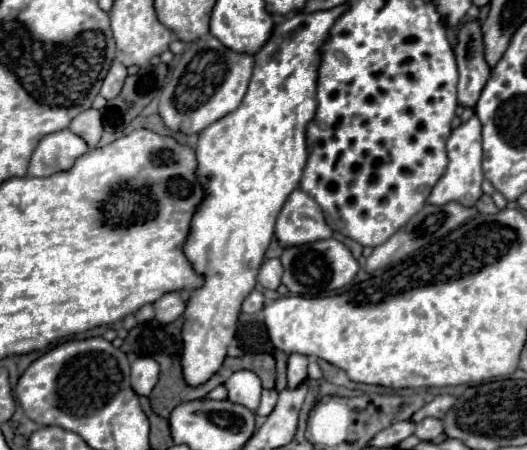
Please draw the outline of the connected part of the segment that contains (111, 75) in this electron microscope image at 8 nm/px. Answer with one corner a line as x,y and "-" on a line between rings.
114,60
112,66
110,66
108,76
104,78
104,84
102,84
100,94
102,94
106,100
116,98
116,96
120,94
122,86
124,86
124,80
126,80
126,68
124,68
118,60

